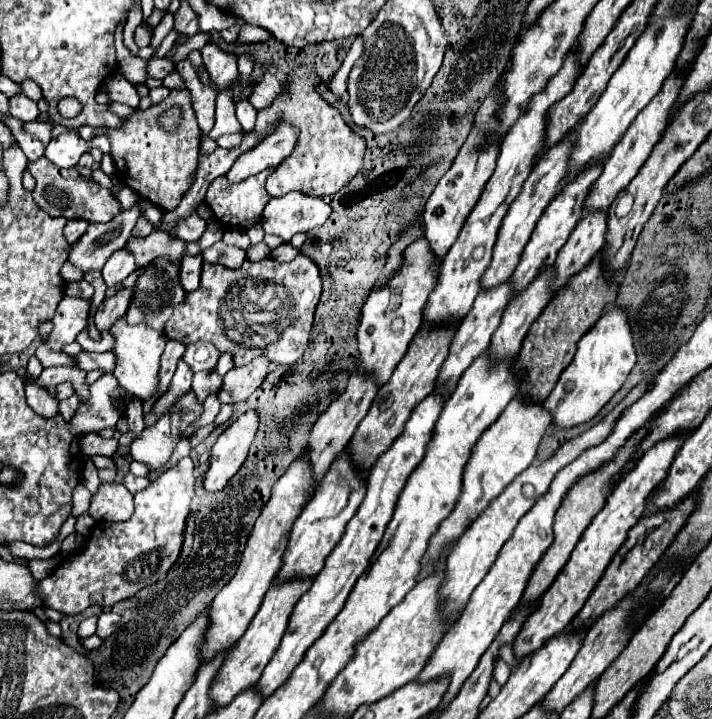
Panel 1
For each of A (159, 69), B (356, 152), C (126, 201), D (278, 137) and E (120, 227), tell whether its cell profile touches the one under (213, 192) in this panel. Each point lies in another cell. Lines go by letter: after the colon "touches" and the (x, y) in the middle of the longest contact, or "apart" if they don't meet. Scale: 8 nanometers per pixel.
A: apart
B: touches (265, 184)
C: apart
D: touches (249, 176)
E: apart

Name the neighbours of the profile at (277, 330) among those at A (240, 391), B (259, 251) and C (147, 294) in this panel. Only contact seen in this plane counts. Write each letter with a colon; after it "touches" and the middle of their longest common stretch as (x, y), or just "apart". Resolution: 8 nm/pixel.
A: touches (254, 358)
B: touches (257, 260)
C: touches (172, 310)

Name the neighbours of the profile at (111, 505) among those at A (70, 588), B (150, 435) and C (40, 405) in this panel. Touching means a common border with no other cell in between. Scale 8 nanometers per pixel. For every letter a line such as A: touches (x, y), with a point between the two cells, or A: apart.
A: touches (123, 520)
B: apart
C: apart

